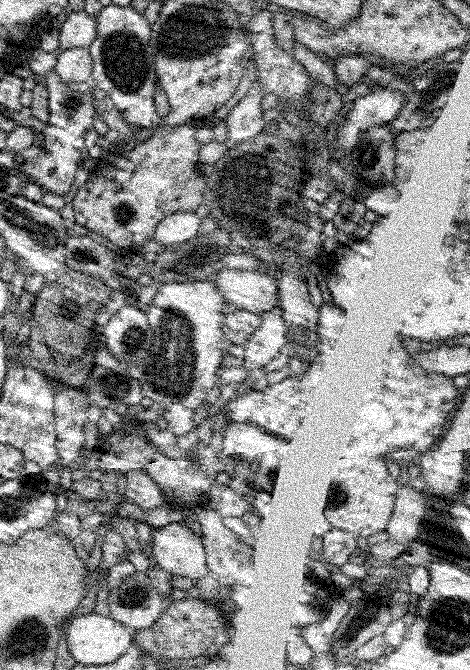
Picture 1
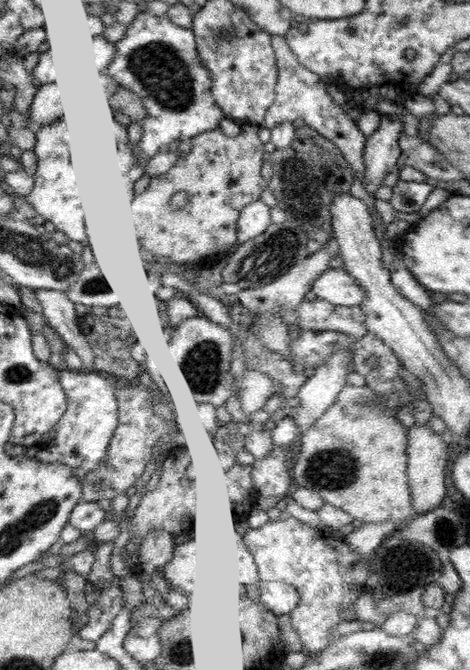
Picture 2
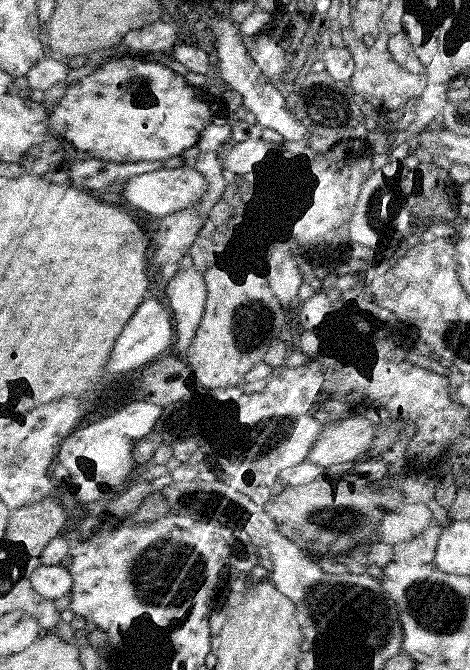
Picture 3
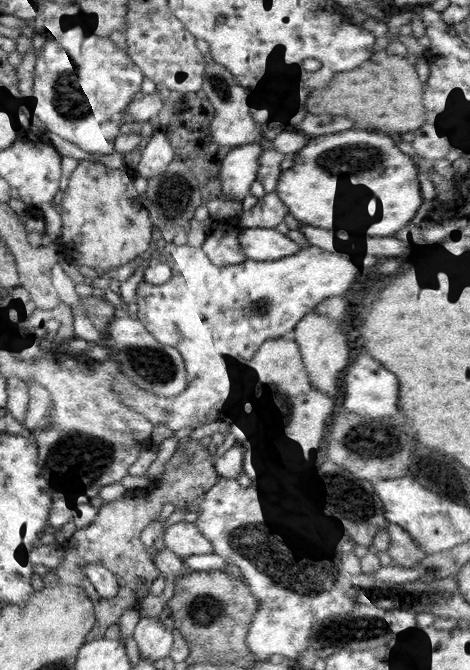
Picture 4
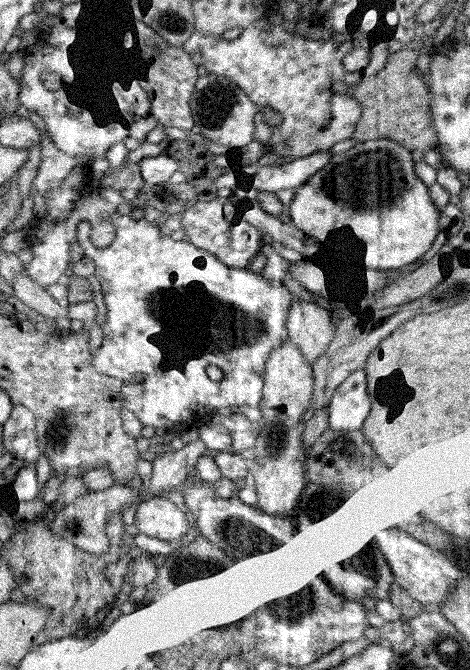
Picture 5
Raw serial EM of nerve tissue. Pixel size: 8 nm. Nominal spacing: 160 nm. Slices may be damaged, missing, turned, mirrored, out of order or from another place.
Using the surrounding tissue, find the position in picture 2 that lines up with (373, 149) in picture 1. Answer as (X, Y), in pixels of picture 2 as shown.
(416, 139)

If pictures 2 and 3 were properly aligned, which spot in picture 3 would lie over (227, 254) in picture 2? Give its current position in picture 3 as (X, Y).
(359, 104)

